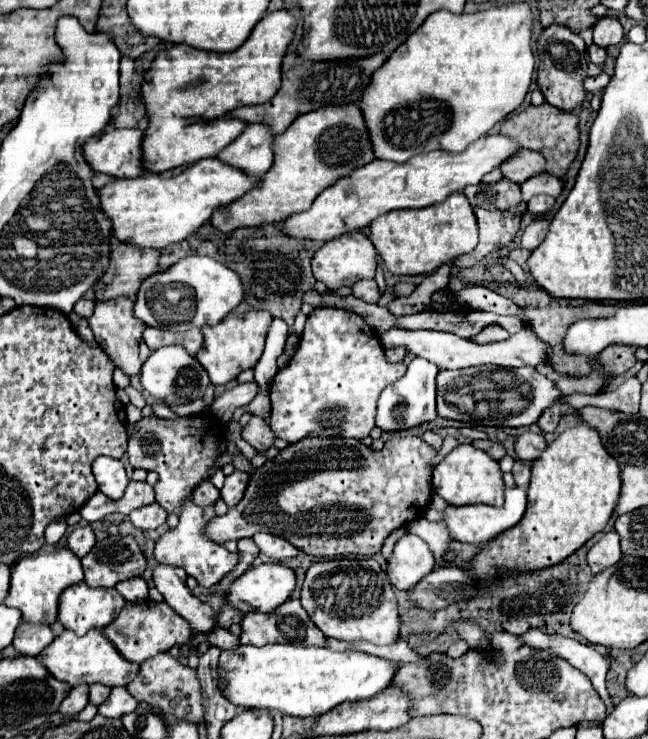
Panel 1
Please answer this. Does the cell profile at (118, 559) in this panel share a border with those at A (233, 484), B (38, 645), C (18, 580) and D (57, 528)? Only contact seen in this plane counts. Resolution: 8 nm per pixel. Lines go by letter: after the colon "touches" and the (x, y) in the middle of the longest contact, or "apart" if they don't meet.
A: apart
B: apart
C: touches (82, 569)
D: apart

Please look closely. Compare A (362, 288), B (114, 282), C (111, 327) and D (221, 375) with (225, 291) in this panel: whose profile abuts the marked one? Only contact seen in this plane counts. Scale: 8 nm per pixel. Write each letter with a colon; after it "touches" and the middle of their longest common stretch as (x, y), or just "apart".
A: apart
B: touches (143, 280)
C: touches (135, 315)
D: touches (218, 321)

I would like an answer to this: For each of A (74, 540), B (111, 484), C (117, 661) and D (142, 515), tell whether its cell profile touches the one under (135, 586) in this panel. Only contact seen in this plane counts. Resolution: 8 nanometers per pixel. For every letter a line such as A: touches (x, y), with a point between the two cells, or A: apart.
A: apart
B: apart
C: apart
D: apart

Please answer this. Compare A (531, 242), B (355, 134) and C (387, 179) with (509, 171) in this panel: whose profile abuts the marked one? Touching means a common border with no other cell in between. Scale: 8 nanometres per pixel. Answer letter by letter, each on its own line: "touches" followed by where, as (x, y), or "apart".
A: apart
B: apart
C: touches (509, 156)

